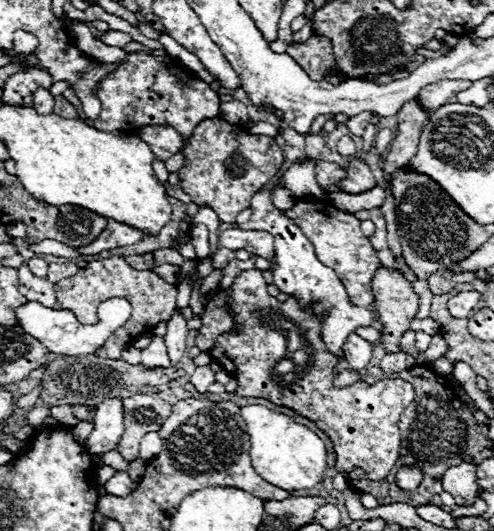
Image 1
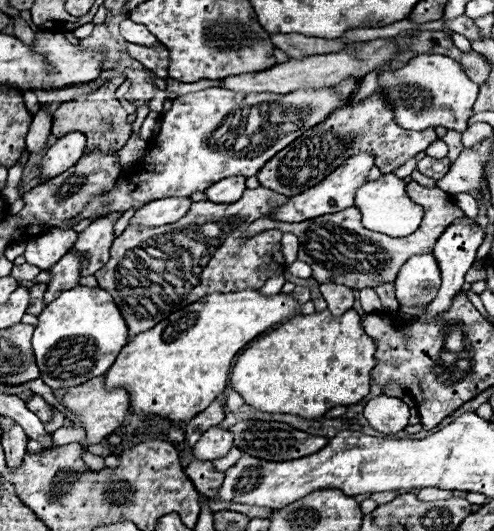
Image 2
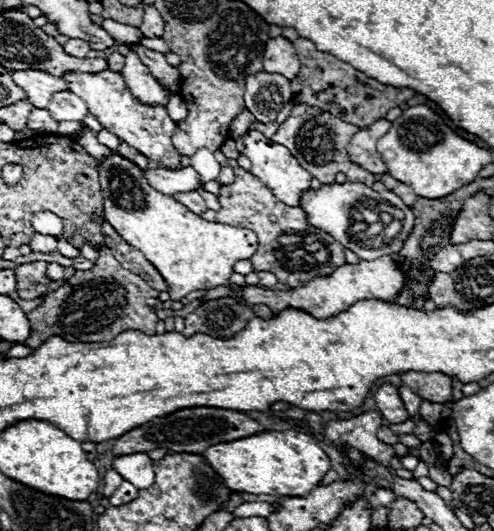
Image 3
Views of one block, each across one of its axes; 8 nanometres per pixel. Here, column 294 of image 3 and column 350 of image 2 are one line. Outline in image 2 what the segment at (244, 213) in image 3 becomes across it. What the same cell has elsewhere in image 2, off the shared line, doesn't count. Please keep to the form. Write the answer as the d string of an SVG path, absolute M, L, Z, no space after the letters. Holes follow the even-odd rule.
M410 182L406 186L406 192L416 204L420 204L424 208L424 220L412 236L390 238L390 236L384 236L384 234L370 232L370 230L362 228L360 212L354 206L346 208L342 212L318 216L314 220L306 220L306 222L300 222L300 224L278 224L278 222L272 222L272 220L266 222L264 218L260 218L260 220L256 220L248 226L244 236L252 238L260 232L272 229L278 229L282 234L292 232L292 234L298 236L300 246L302 246L298 250L298 260L306 262L312 268L312 278L316 278L320 284L336 282L336 284L350 286L354 290L376 288L380 284L394 282L400 268L402 268L402 264L408 258L412 258L414 254L430 254L436 240L444 234L444 230L448 226L452 226L454 220L464 218L464 212L440 188L424 188L416 182ZM364 256L366 256L366 272L364 272L364 264L362 264ZM368 264L370 264L370 268L368 268Z

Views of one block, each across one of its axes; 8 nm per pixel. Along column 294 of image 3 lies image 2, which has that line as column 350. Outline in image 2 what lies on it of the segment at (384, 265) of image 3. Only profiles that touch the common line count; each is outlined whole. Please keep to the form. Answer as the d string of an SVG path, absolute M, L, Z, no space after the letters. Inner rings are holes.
M326 282L326 284L320 286L320 292L322 292L324 300L328 302L328 310L334 316L342 316L354 304L354 290L348 288L348 286L334 284L334 282Z

